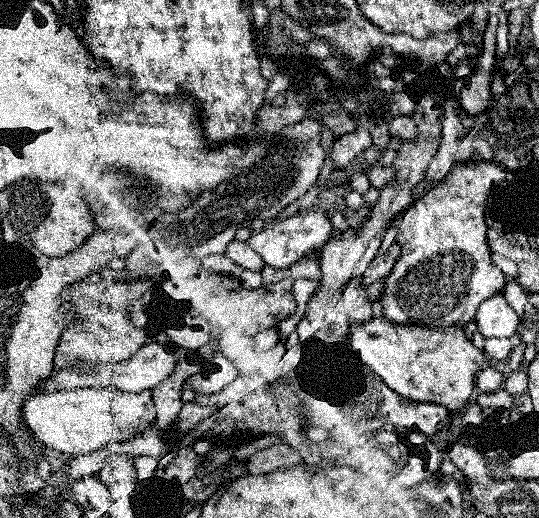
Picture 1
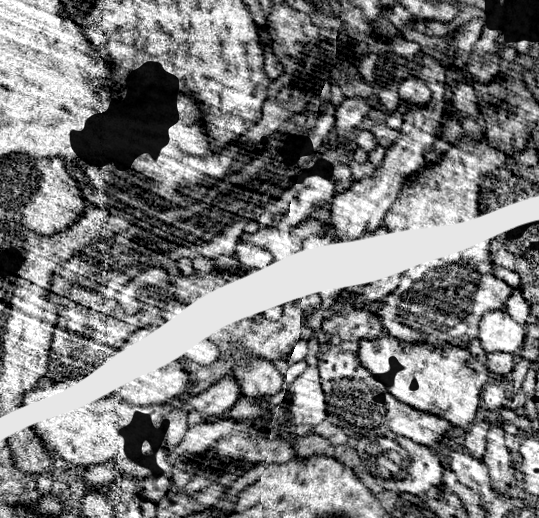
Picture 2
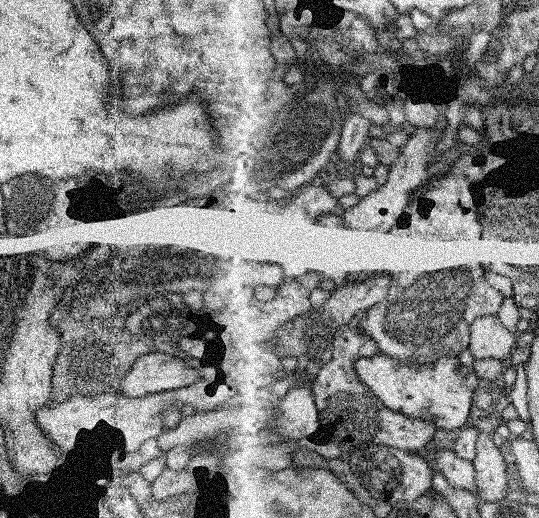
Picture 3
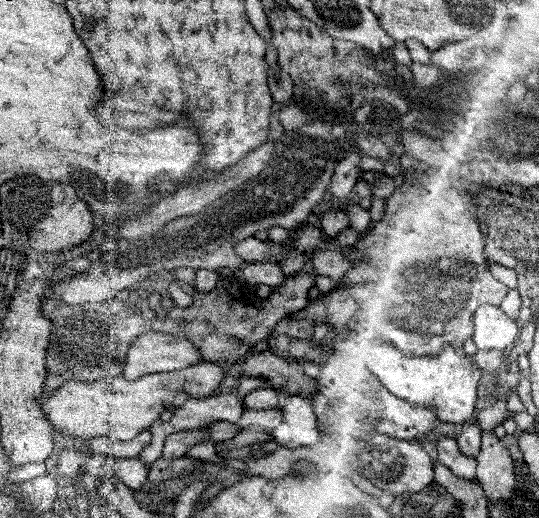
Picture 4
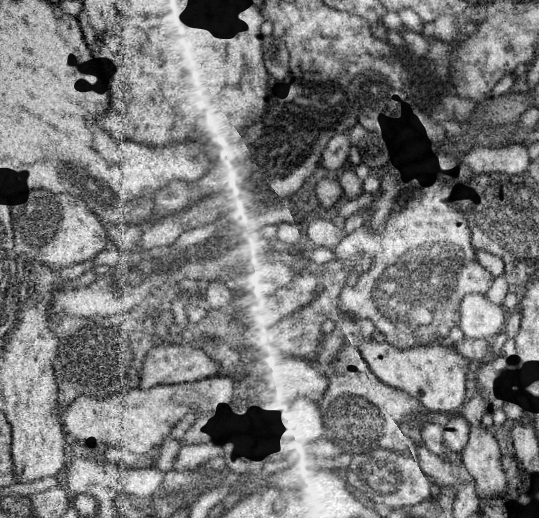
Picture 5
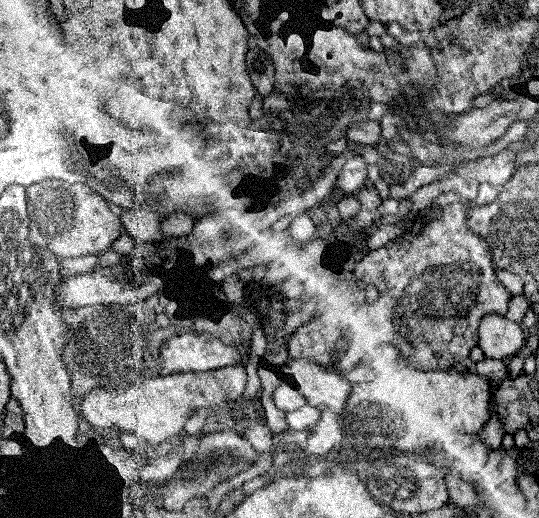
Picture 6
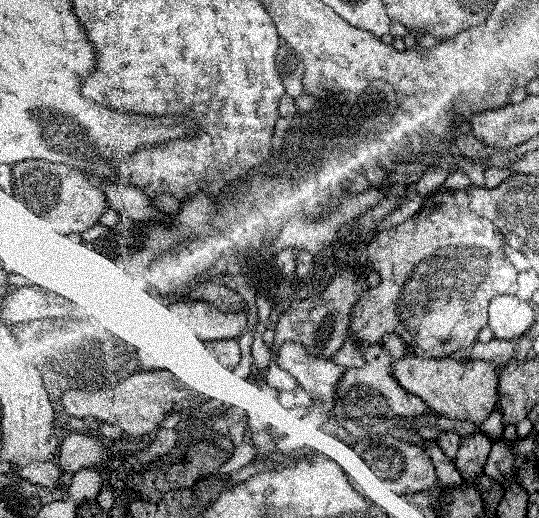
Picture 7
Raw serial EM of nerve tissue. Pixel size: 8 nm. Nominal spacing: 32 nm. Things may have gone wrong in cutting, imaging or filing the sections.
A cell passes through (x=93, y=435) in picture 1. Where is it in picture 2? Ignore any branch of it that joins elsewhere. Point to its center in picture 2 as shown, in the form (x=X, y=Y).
(x=82, y=432)

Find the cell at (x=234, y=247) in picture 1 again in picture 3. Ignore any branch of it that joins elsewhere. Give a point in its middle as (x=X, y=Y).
(x=258, y=274)

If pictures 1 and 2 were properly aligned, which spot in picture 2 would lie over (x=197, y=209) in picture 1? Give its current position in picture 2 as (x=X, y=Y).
(x=204, y=207)

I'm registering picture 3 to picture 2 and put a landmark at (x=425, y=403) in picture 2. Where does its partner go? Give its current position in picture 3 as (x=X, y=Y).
(x=417, y=411)

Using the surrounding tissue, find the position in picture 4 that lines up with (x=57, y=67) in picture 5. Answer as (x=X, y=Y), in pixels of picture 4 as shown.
(x=45, y=55)

